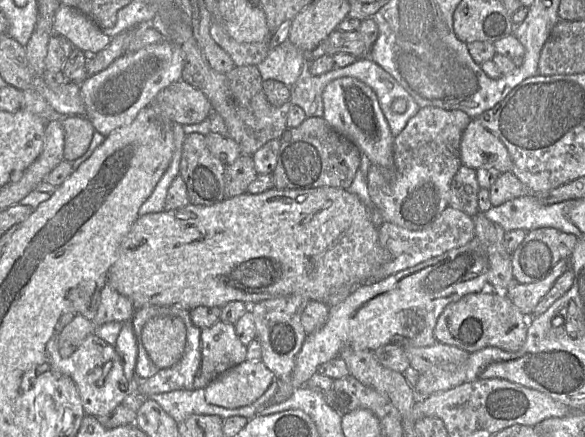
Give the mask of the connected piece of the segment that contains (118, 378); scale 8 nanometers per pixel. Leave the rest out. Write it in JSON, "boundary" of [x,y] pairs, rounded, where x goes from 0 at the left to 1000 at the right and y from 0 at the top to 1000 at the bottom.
{"boundary":[[[135,716],[104,721],[79,787],[79,808],[89,840],[116,858],[128,874],[147,950],[169,954],[186,945],[210,920],[226,895],[226,876],[212,858],[209,826],[197,794],[162,764],[147,769],[121,815],[108,819],[103,812],[99,799],[103,764],[132,719]]]}

